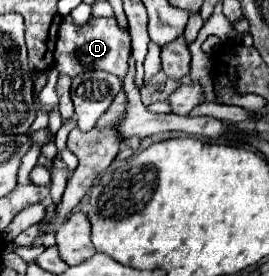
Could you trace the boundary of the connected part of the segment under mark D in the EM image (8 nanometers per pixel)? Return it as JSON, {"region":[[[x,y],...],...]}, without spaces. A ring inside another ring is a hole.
{"region":[[[65,16],[59,26],[57,46],[55,46],[55,68],[59,74],[77,76],[89,70],[105,70],[115,74],[117,78],[125,78],[127,74],[127,58],[131,52],[131,36],[129,32],[119,30],[115,18],[91,18],[81,28],[73,24],[71,16]]]}

